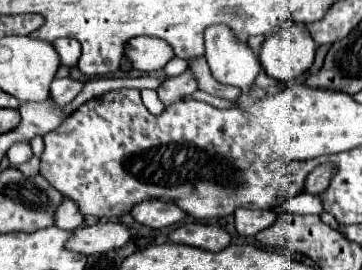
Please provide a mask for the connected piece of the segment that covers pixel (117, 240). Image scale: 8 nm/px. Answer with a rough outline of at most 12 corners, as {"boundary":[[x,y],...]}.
{"boundary":[[118,221],[78,227],[66,249],[104,253],[130,239],[130,229]]}

